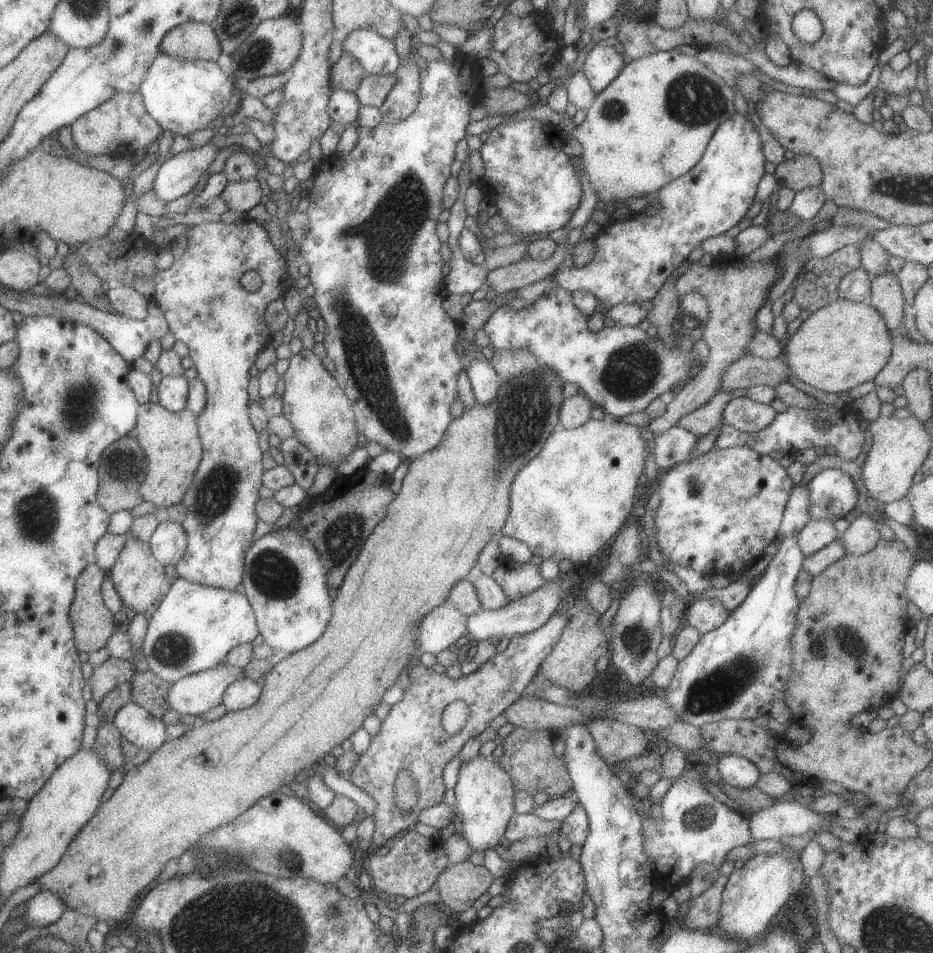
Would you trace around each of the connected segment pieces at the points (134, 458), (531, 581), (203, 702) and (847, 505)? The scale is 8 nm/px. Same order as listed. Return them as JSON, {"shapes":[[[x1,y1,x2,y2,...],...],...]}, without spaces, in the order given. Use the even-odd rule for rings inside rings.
{"shapes":[[[119,437,102,451,97,465,98,490,96,499,99,506,108,514,120,510,131,510,142,500,139,485,147,472,147,457,135,437]],[[505,562,498,564,490,577,503,589,510,601,516,601,535,592,543,584,549,584,533,564,515,564]],[[225,662,189,674,169,684,167,706,180,716,201,716,222,703,225,688,239,678,244,678,243,670]],[[836,469,817,472,805,484,809,490,809,520,834,522,844,518,857,503,857,490,853,480]]]}

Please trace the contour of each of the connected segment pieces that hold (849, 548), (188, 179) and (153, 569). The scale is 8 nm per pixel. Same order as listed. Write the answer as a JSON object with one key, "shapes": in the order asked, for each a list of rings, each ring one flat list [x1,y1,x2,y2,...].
{"shapes":[[[857,516,844,532,837,534,846,555,865,554,877,544,880,534,875,528,875,522,873,518]],[[212,143,205,144,201,148,193,148,193,150,185,150,179,152,176,156,170,156,157,170,157,174,152,182,151,191,155,194,155,198,159,205,168,203,179,196,183,196,192,190,200,181,201,176,207,174,207,168,211,164,218,153,217,146]],[[127,534,125,544,108,574,121,599,123,610,129,608,136,615,148,613,156,605,164,593,163,584,166,574,163,568,164,566,151,554,148,542,140,541]]]}

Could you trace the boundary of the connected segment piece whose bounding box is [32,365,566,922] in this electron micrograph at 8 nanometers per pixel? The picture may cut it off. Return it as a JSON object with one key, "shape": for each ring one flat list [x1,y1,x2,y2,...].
{"shape":[[541,365,539,372,527,374,527,376,517,376,505,383,501,382,498,388,497,396,489,404,481,404,475,402,472,407,463,409,463,412,453,419,445,429,442,440,435,448,424,452,410,460,408,471,403,477,402,485,396,494,396,497,389,503,386,515,382,521,379,521,371,534,365,539,360,551,357,553,353,564,347,569,343,584,338,587,336,596,332,600,332,615,323,631,323,634,312,642,309,646,299,649,298,651,289,653,277,662,263,677,263,687,260,691,260,697,257,698,255,704,245,707,241,711,227,711,224,716,213,721,198,722,191,727,186,733,179,738,170,739,163,742,159,748,149,755,149,758,142,764,129,768,125,771,123,782,119,784,116,791,111,794,109,800,101,803,97,813,86,823,73,840,67,844,67,850,63,852,63,856,59,858,59,862,48,872,41,874,33,883,40,885,40,890,51,890,59,896,62,904,67,909,75,910,85,917,92,917,97,920,121,921,125,918,125,914,129,912,129,906,135,902,135,898,152,880,155,880,159,872,163,870,165,862,179,858,181,855,197,842,197,838,201,838,211,832,221,824,227,824,231,820,235,820,239,814,242,814,253,802,257,802,259,798,264,798,267,794,275,792,277,788,291,785,294,783,295,776,309,768,316,767,319,760,324,761,325,756,331,753,334,746,340,744,346,738,350,738,351,734,362,728,363,718,374,714,375,708,381,703,383,692,395,684,397,676,401,670,407,670,417,658,418,644,416,641,417,622,421,616,425,616,429,610,433,610,435,606,441,606,446,602,445,596,451,590,451,587,465,579,472,567,476,567,479,552,489,540,496,540,500,535,500,530,505,524,510,503,510,490,513,476,541,450,543,442,553,433,553,428,558,422,559,408,563,402,561,396,561,388,566,384,563,380,559,380,555,376,555,372,551,372,549,368]]}

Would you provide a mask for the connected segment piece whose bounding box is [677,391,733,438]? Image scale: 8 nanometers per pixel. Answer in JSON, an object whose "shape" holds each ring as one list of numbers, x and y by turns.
{"shape":[[718,391,715,396,703,406,685,414,677,425,695,438,705,437,710,430,723,426,722,411,729,400,732,400,732,392]]}

